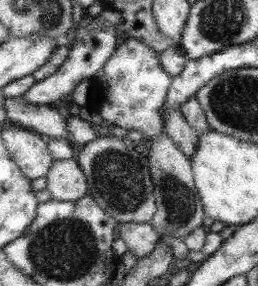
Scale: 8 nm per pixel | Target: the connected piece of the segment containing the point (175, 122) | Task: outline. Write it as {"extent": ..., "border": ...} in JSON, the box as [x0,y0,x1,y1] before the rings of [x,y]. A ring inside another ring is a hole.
{"extent":[165,108,200,159],"border":[[[180,108],[170,111],[165,117],[165,132],[180,146],[180,149],[192,159],[198,149],[200,136],[198,130],[184,118]]]}

